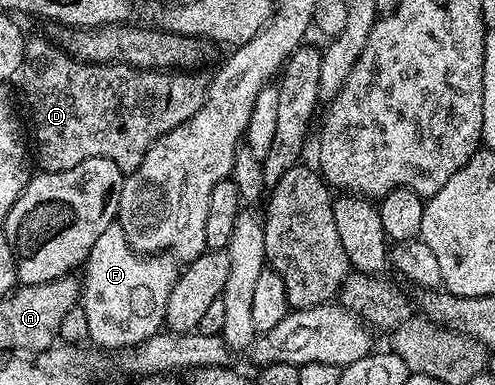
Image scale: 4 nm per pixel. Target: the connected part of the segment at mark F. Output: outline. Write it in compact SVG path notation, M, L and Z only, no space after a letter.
M117 225L104 229L104 233L100 233L100 238L96 240L96 245L92 245L90 256L84 264L86 276L81 276L80 279L80 305L88 317L89 342L106 351L121 353L126 348L140 345L159 334L166 322L168 293L172 293L172 285L176 285L179 270L179 264L173 255L144 255L133 251Z

